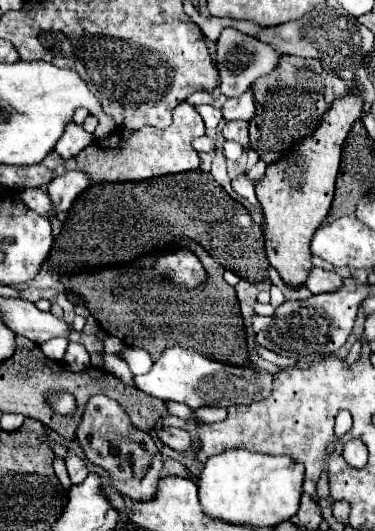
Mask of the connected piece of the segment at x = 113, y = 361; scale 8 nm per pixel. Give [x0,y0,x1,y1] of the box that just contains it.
[103,353,133,385]

